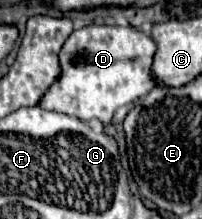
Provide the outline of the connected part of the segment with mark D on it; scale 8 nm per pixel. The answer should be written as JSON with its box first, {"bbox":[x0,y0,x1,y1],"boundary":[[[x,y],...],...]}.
{"bbox":[39,24,155,126],"boundary":[[[89,24],[73,30],[59,52],[63,72],[41,98],[39,106],[85,122],[97,118],[103,126],[107,126],[119,106],[147,96],[155,86],[151,80],[153,54],[155,42],[131,26]]]}

